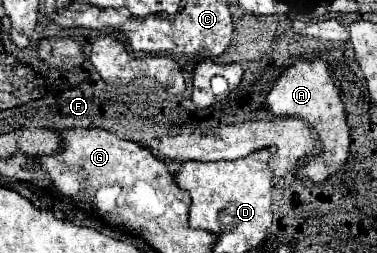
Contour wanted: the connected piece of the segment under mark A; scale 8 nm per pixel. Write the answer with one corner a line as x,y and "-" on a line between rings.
322,59
314,61
296,61
290,65
274,83
270,93
266,95
266,109
274,113
276,117
300,117
310,123
310,127
318,133
320,143
322,143
322,153
310,159
302,167
302,177
300,179
310,179
314,183
324,181
326,177
332,175
334,169
340,169
342,159
348,157
350,149
350,129
346,125
346,111
344,103
340,99
338,87
330,79
328,63

